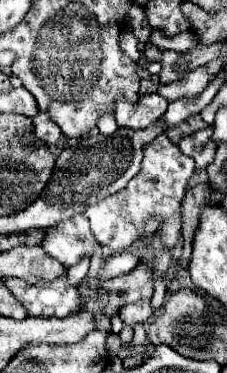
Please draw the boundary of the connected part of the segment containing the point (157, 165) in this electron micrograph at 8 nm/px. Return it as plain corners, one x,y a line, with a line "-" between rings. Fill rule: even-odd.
164,132
158,134
150,144
146,144
142,168
134,176
134,180
130,180
130,184
122,192
116,192
114,196
108,196
84,210
84,216
90,220
90,228
96,240
120,252
146,234
146,222
150,218
158,218
160,228
156,234
160,236
162,246
166,250
172,250
182,234
182,202
186,196
186,184
192,178
194,170
194,160
190,156
184,156

